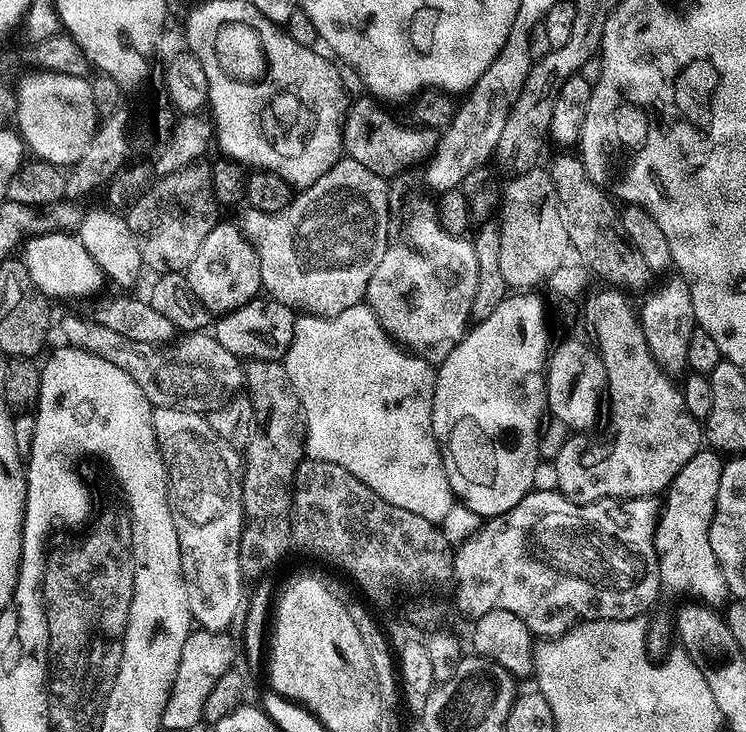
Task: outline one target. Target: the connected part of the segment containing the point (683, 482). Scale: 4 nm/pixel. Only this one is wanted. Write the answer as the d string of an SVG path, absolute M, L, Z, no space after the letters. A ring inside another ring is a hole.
M701 450L686 462L686 466L682 466L682 470L678 470L663 493L654 538L661 585L668 587L669 584L674 591L685 592L688 595L685 597L695 598L709 606L723 605L730 596L722 566L718 566L718 558L714 558L714 550L710 550L708 537L708 523L714 518L716 509L721 467L721 453Z

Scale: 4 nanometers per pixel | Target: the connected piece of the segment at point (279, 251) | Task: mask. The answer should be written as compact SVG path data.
M341 158L318 182L311 184L309 188L301 188L295 193L286 206L286 210L277 212L257 212L249 211L246 232L253 244L256 245L256 252L260 255L260 269L264 279L262 288L271 299L282 302L285 306L309 316L337 316L342 314L342 310L350 310L354 305L361 303L367 297L368 287L370 286L370 274L378 270L378 262L382 262L382 254L386 254L390 243L390 217L388 215L388 185L389 181L385 177L374 174L362 166L362 162Z

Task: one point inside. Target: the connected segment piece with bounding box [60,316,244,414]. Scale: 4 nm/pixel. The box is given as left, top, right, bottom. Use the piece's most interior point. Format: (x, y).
(196, 373)

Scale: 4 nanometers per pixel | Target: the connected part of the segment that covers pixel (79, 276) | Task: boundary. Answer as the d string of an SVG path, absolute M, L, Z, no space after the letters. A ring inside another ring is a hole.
M48 232L44 235L31 235L23 241L22 259L34 286L49 298L57 296L60 300L74 300L78 296L93 297L98 288L106 284L106 277L100 271L98 262L90 258L86 246L82 246L79 235L62 232Z

